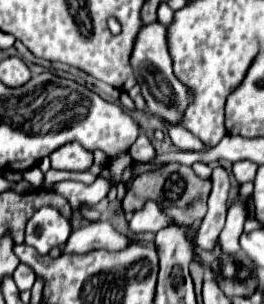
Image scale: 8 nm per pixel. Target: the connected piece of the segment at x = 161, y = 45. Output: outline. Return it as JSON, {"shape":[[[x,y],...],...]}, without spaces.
{"shape":[[[158,21],[144,25],[142,33],[138,33],[138,37],[134,41],[134,49],[130,53],[130,65],[134,69],[134,77],[142,89],[142,97],[144,97],[150,113],[168,123],[178,123],[184,109],[190,105],[190,97],[188,97],[188,89],[176,79],[176,75],[172,71],[164,25],[160,25]]]}

